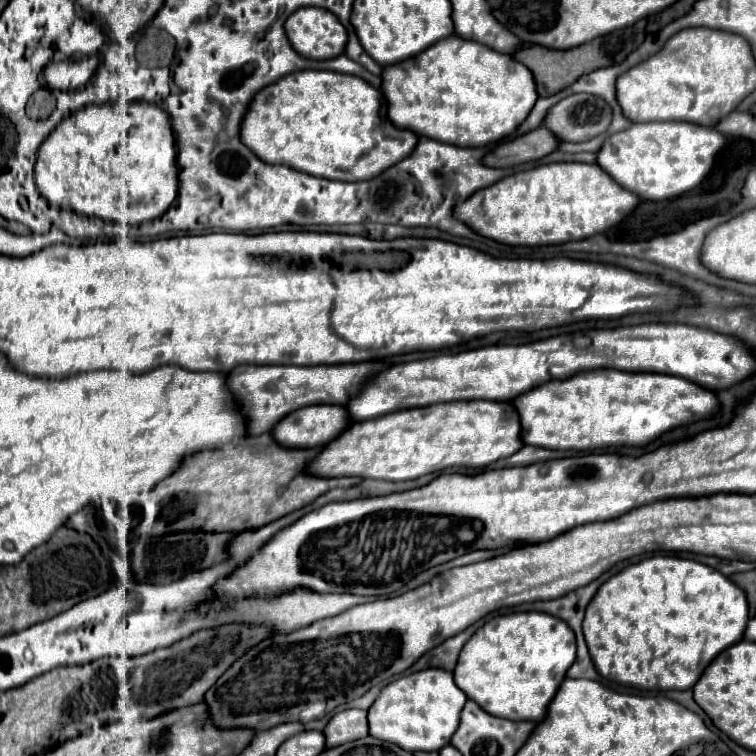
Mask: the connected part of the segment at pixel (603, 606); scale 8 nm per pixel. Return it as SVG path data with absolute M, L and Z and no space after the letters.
M660 553L613 575L597 589L585 613L583 633L591 659L605 679L647 691L685 691L699 681L705 667L721 651L743 639L747 621L747 599L737 585L703 563Z

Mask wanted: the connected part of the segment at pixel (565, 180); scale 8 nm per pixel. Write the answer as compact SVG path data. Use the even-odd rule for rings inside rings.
M549 163L539 165L529 171L519 171L505 177L501 183L493 187L485 187L477 195L471 195L461 207L457 207L457 215L465 219L479 235L491 237L499 243L507 245L559 245L567 241L581 241L593 237L597 233L605 233L611 227L619 225L625 217L629 217L641 205L641 197L619 187L597 163Z

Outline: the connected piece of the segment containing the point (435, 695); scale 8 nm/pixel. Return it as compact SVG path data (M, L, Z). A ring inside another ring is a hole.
M423 669L389 683L369 709L369 733L405 751L439 751L449 745L459 727L459 713L467 695L445 669Z

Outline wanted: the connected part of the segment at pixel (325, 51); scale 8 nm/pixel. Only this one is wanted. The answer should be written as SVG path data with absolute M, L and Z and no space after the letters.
M303 7L285 21L293 49L307 59L333 59L345 53L347 31L327 9Z

